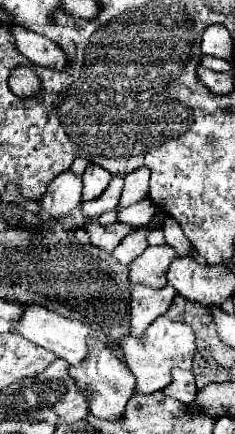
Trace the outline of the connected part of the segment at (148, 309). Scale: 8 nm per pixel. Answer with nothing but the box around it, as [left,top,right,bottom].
[129,285,177,337]

